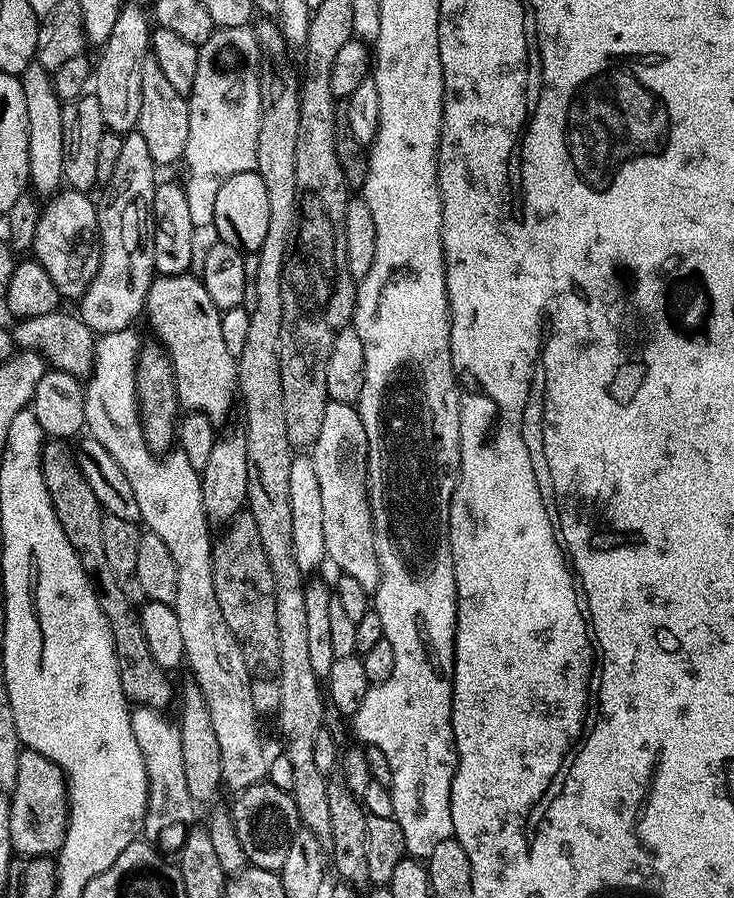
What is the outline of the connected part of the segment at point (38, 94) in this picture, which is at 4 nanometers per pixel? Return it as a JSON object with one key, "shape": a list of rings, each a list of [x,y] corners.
{"shape":[[[32,63],[21,76],[27,112],[27,150],[30,155],[29,181],[38,191],[46,194],[55,193],[62,184],[64,173],[64,155],[62,154],[62,108],[63,103],[57,98],[53,88],[49,69]]]}

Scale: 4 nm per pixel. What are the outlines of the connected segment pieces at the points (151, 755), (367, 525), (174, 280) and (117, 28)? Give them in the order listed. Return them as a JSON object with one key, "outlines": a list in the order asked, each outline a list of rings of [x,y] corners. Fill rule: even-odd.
{"outlines":[[[[136,706],[131,709],[130,726],[134,739],[138,741],[138,750],[146,762],[148,775],[148,809],[144,815],[142,836],[147,843],[160,846],[168,844],[176,835],[181,835],[185,826],[191,825],[198,812],[192,803],[190,789],[186,787],[186,770],[182,766],[182,738],[180,725],[174,722],[159,708]],[[180,827],[181,832],[180,832]],[[180,832],[180,833],[179,833]]],[[[328,401],[318,438],[310,455],[318,474],[322,494],[322,534],[326,537],[325,557],[340,567],[345,576],[355,578],[362,587],[375,594],[380,581],[380,563],[376,535],[372,525],[372,507],[368,501],[368,443],[366,426],[362,426],[359,407]]],[[[157,275],[153,279],[148,296],[144,300],[144,312],[148,324],[156,331],[155,339],[161,348],[168,353],[174,374],[176,398],[181,409],[189,412],[201,412],[210,418],[213,424],[220,426],[232,412],[232,400],[237,399],[238,385],[236,382],[237,357],[226,350],[226,342],[222,338],[221,309],[210,302],[210,294],[206,294],[206,286],[195,275],[182,276]]],[[[125,3],[118,14],[118,22],[114,22],[114,30],[110,30],[110,38],[99,49],[100,61],[94,64],[94,95],[98,98],[98,106],[102,106],[102,118],[105,129],[109,132],[127,134],[135,129],[138,114],[142,114],[142,66],[150,55],[152,28],[150,20],[136,4]]]]}

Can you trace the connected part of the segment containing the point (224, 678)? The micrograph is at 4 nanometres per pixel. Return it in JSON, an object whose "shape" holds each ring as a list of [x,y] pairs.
{"shape":[[[135,327],[105,332],[96,336],[96,353],[92,370],[84,384],[84,426],[89,437],[96,439],[106,448],[110,457],[118,462],[126,474],[127,481],[138,502],[140,520],[149,532],[158,534],[162,542],[170,549],[174,557],[174,566],[178,566],[178,598],[172,608],[178,614],[182,633],[182,646],[186,668],[192,671],[191,679],[202,690],[202,698],[206,698],[206,707],[210,710],[210,723],[214,726],[214,734],[218,738],[218,751],[222,754],[223,787],[232,788],[233,793],[240,792],[246,786],[261,783],[267,777],[273,756],[278,752],[272,744],[264,744],[260,730],[256,726],[258,713],[254,710],[254,702],[250,702],[250,678],[246,670],[246,662],[242,658],[240,644],[236,636],[226,626],[226,618],[222,618],[222,606],[218,606],[218,598],[214,594],[214,574],[212,573],[212,545],[214,535],[208,527],[210,521],[202,502],[202,486],[200,472],[186,459],[186,454],[179,450],[167,454],[153,452],[144,437],[144,426],[140,420],[140,399],[136,396],[136,367],[140,358],[142,339]]]}

